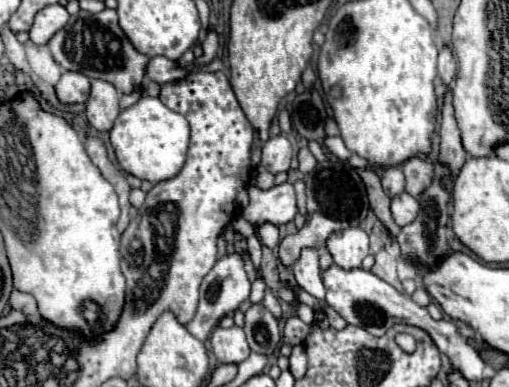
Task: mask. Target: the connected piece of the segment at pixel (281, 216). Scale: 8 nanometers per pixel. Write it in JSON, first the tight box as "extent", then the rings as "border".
{"extent":[241,183,297,227],"border":[[[281,183],[267,191],[261,191],[261,189],[249,185],[247,191],[249,205],[243,209],[241,215],[251,225],[273,223],[273,225],[281,227],[295,219],[297,201],[295,201],[295,189],[291,183]]]}

